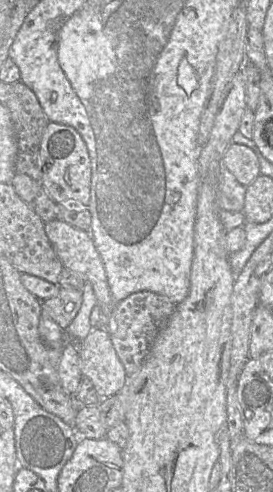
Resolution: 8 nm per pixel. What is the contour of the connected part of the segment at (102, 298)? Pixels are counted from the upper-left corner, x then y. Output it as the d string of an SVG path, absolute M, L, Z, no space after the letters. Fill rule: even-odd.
M58 218L45 223L44 229L48 240L63 266L80 275L85 283L87 282L92 286L98 302L97 305L101 306L101 311L103 311L104 315L107 315L109 320L111 311L116 304L110 291L103 262L90 233L77 229Z

